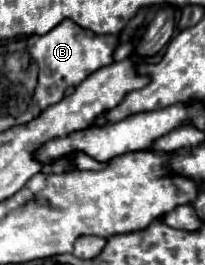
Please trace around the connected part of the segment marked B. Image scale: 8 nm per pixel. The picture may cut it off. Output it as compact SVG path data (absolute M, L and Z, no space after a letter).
M62 20L56 28L52 28L44 36L28 38L28 52L38 64L38 86L34 92L34 100L38 110L46 110L48 106L60 102L70 86L78 86L92 72L112 64L112 52L118 46L118 40L112 36L96 36L86 28L80 28L72 20Z

